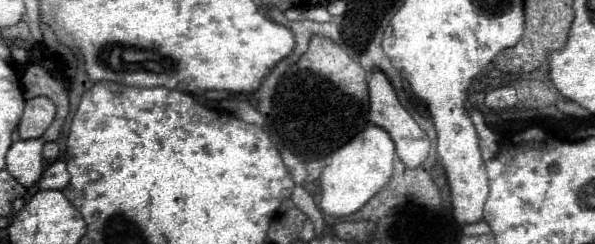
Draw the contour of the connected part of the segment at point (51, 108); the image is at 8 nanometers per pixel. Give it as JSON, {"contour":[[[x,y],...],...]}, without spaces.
{"contour":[[[34,97],[26,101],[24,115],[18,125],[20,139],[36,139],[46,133],[56,117],[56,105],[48,97]]]}

